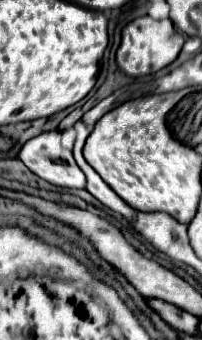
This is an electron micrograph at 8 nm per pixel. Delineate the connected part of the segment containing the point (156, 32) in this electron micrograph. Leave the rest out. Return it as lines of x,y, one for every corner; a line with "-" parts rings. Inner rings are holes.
142,16
132,20
122,30
122,42
116,50
116,64
124,74
132,78
154,74
176,60
182,44
184,44
184,36
174,28
170,20
154,20
150,16

